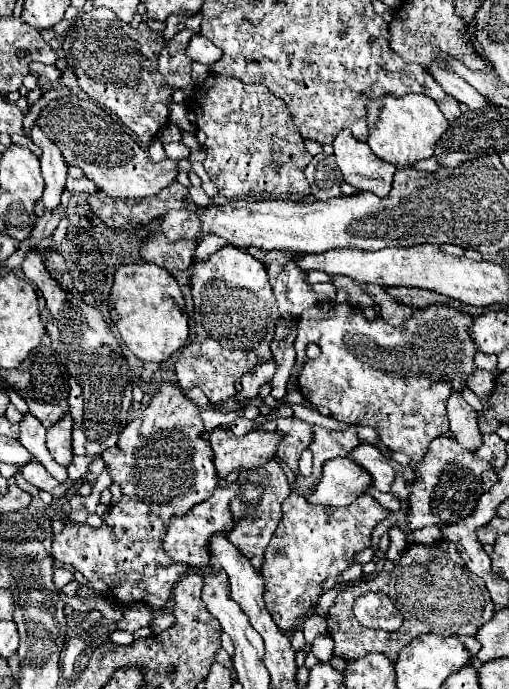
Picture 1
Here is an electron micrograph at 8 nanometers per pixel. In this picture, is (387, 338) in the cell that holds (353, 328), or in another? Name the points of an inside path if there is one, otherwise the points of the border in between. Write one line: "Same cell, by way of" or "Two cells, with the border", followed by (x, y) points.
Same cell, by way of (377, 334)

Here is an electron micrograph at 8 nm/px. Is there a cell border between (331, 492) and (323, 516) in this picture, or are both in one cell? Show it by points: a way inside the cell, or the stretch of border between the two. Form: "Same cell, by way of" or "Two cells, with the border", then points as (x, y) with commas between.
Two cells, with the border (303, 495), (304, 499), (312, 505), (345, 507), (351, 505), (360, 495), (365, 494)

